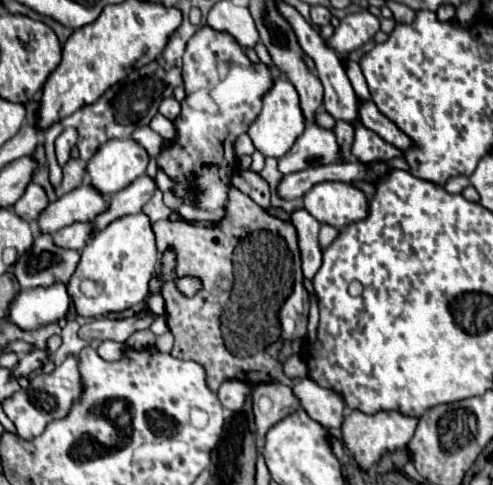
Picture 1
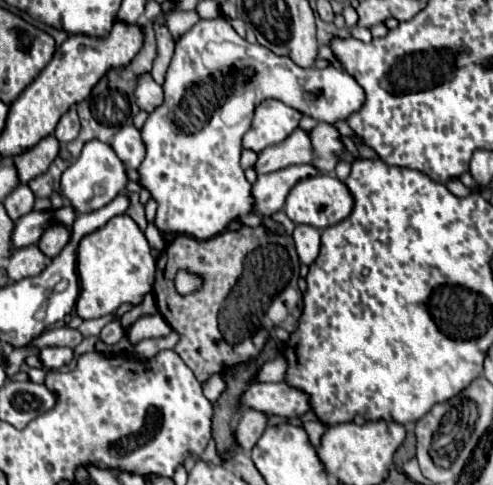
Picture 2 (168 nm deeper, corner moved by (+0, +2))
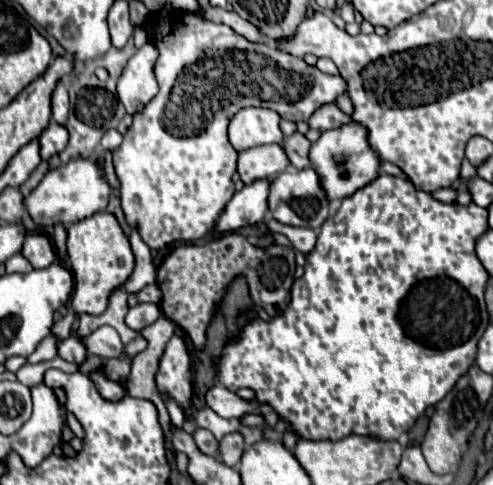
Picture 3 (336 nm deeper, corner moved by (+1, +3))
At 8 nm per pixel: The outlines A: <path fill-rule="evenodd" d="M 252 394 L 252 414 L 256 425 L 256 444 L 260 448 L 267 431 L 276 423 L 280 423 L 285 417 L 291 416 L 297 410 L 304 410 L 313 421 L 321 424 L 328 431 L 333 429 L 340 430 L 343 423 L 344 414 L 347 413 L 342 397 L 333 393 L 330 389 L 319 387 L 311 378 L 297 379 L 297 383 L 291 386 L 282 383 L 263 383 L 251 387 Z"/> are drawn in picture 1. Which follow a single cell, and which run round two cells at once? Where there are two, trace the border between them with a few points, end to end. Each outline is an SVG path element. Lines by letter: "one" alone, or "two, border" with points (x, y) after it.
A: two, border (290, 386), (289, 388), (300, 409)

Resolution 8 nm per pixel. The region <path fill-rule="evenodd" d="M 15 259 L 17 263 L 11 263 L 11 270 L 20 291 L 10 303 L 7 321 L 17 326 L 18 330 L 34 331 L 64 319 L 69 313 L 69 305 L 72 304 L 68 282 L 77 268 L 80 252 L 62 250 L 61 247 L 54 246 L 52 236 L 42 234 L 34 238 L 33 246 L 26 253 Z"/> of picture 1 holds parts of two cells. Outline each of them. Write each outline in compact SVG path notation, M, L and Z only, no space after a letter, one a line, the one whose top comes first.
M42 234L35 237L33 246L21 256L15 257L17 263L11 263L11 270L14 278L18 281L20 290L32 287L49 287L56 282L68 283L77 268L80 252L75 250L62 250L61 247L54 246L52 236Z
M56 282L49 287L20 290L10 303L7 321L18 330L34 331L64 319L70 304L68 283Z

